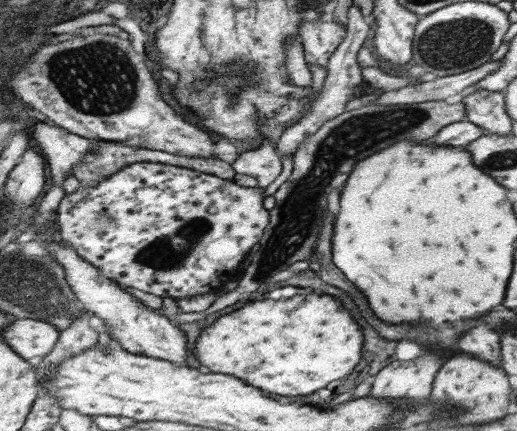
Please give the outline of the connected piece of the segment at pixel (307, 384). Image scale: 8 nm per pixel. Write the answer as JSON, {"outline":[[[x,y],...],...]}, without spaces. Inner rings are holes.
{"outline":[[[294,295],[290,299],[266,299],[248,303],[228,315],[218,317],[206,327],[194,343],[194,355],[200,368],[210,373],[226,373],[242,379],[244,383],[276,395],[308,395],[322,389],[326,383],[346,377],[361,359],[362,329],[348,315],[342,303],[330,295]]]}

